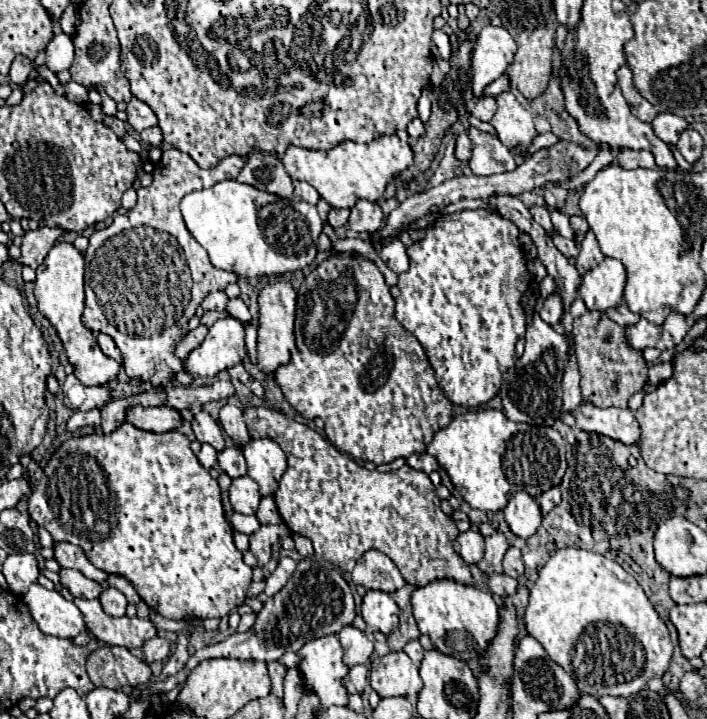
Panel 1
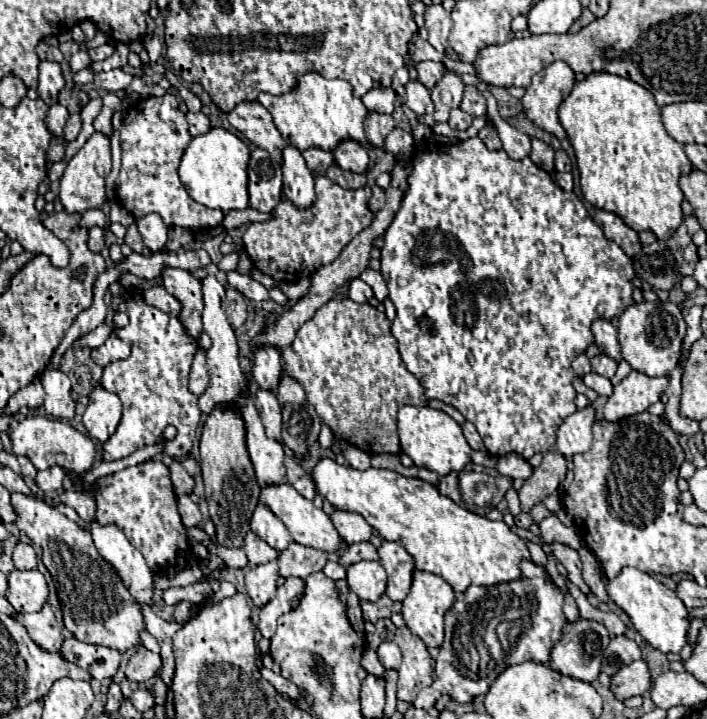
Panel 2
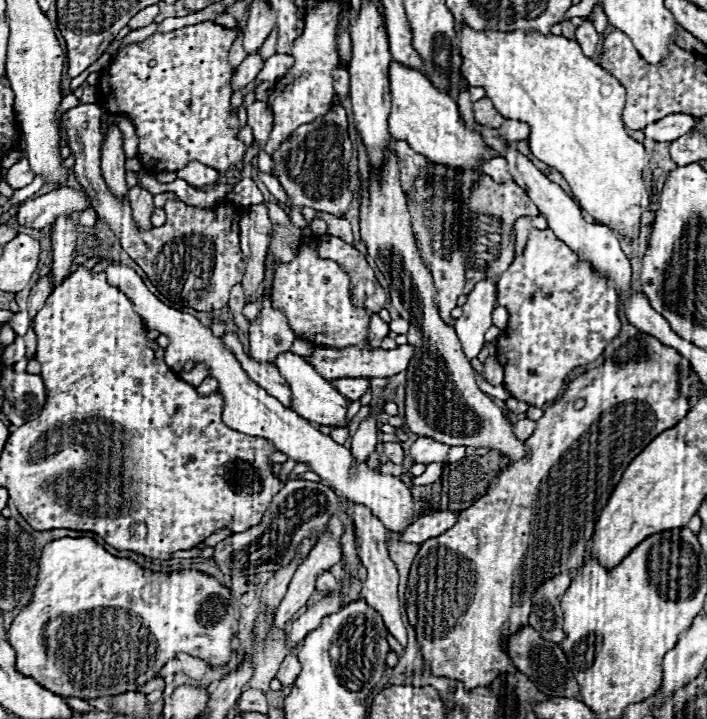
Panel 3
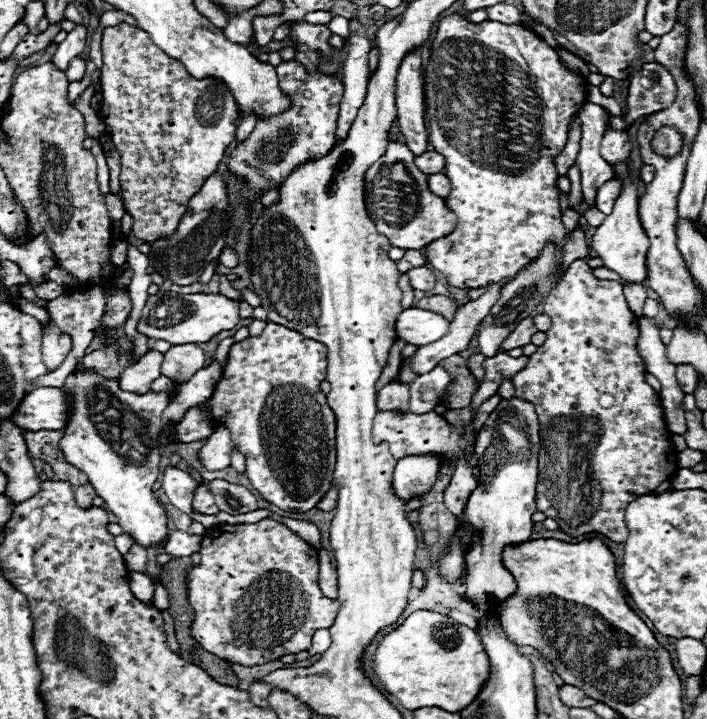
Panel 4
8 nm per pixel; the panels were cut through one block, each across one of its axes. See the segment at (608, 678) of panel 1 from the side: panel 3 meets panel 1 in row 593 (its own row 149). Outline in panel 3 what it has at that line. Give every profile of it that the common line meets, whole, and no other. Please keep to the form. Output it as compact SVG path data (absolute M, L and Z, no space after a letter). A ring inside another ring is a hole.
M460 22L456 24L456 44L462 56L460 72L466 78L468 86L482 86L486 90L486 98L492 100L494 108L500 114L504 114L506 118L524 120L532 126L532 134L528 136L528 144L532 138L532 154L564 176L580 208L606 222L614 232L626 238L636 238L640 230L640 216L648 212L650 204L650 194L642 178L648 156L644 146L624 132L624 124L620 118L626 100L624 86L620 86L620 82L604 68L600 68L594 60L584 56L576 40L566 40L564 36L542 36L540 32L522 30L476 32Z

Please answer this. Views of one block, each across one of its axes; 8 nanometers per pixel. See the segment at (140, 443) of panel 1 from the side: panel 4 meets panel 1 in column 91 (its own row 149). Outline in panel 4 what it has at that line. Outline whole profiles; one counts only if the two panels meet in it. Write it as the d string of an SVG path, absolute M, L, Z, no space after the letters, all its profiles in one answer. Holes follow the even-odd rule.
M448 14L438 22L422 78L426 118L434 118L426 120L430 144L446 158L444 174L452 182L446 204L458 216L456 232L426 246L426 260L444 274L450 286L462 290L510 280L540 254L548 240L560 244L566 236L554 156L566 144L572 116L588 102L588 80L568 70L554 48L524 26L506 26L494 20L472 24L460 14Z

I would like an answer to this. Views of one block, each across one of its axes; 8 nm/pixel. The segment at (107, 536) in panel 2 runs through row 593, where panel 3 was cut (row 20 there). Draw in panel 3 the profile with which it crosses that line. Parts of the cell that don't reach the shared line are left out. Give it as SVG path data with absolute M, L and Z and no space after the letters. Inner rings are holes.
M152 4L152 6L140 10L140 12L128 22L128 28L132 28L132 30L140 30L140 28L144 28L144 26L148 26L148 24L156 18L156 14L158 14L158 6Z

